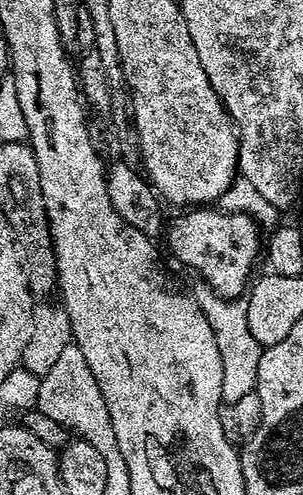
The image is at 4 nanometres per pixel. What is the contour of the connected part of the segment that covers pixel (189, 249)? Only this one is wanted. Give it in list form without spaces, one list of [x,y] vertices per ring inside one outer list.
[[[199,206],[184,212],[187,213],[165,232],[172,254],[185,267],[192,268],[198,279],[217,295],[227,300],[240,299],[248,291],[251,271],[258,260],[260,263],[265,248],[264,237],[259,237],[260,224],[245,213],[226,212],[215,206]]]

